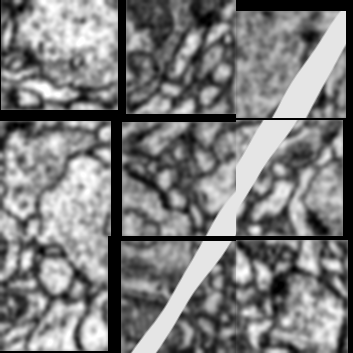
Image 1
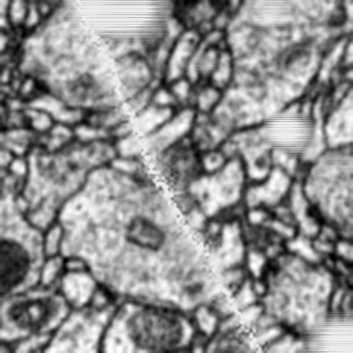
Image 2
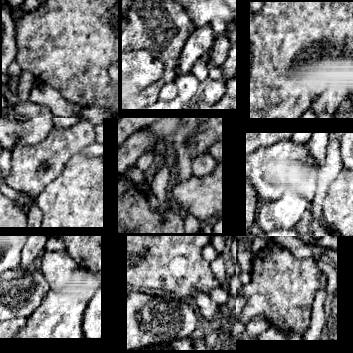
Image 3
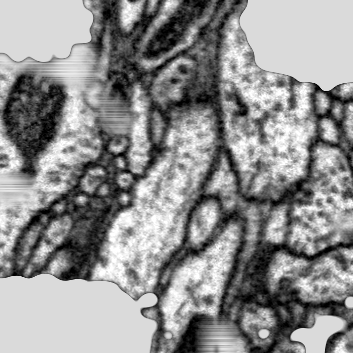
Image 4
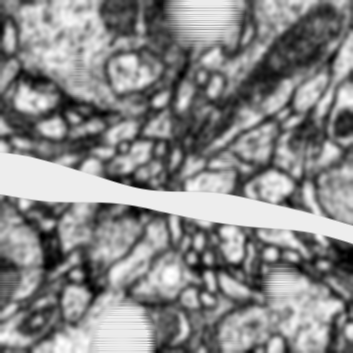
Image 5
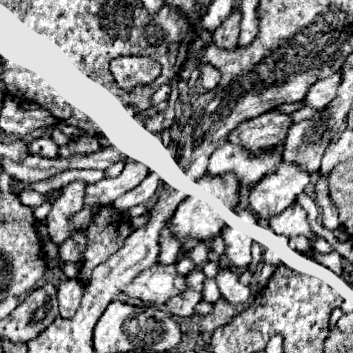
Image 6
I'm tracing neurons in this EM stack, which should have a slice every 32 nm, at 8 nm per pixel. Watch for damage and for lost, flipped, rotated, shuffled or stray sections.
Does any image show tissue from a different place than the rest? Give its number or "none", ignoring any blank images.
4

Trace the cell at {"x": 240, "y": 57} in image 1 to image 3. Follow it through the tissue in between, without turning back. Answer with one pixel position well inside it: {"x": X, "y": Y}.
{"x": 298, "y": 42}

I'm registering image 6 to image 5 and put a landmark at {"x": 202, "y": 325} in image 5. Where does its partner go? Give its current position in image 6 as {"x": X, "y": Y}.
{"x": 198, "y": 335}

